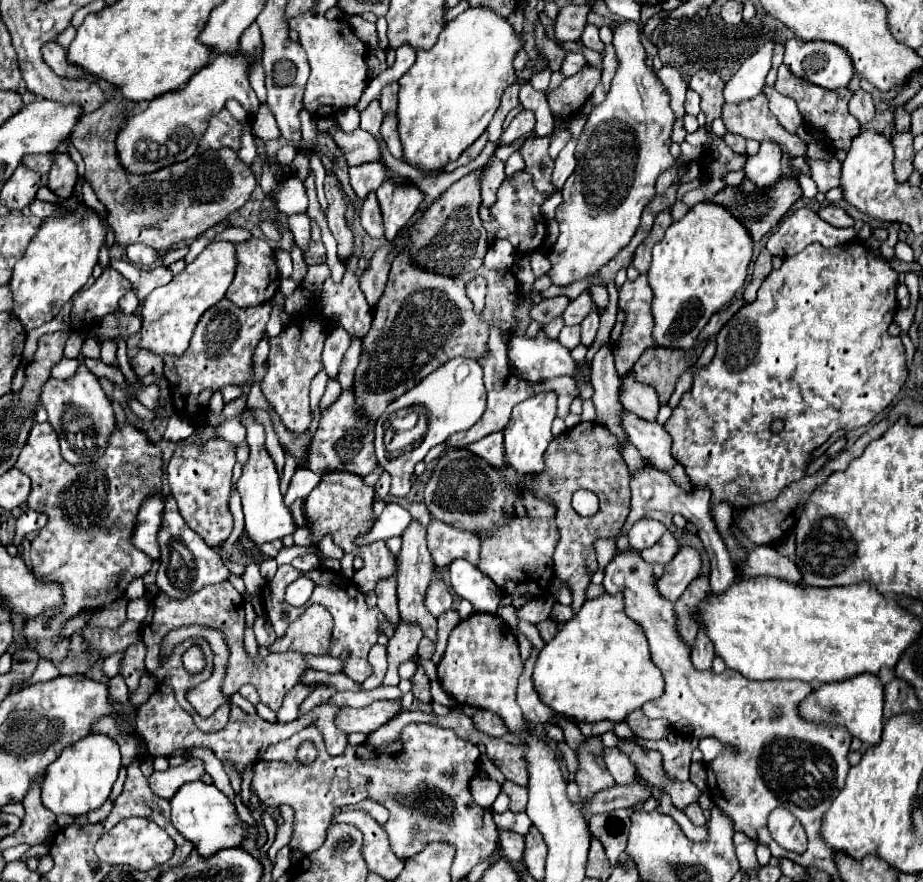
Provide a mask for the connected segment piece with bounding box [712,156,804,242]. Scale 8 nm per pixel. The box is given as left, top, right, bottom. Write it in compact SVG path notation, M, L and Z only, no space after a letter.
M792 158L788 160L788 172L780 176L780 180L772 186L772 188L758 188L752 180L744 180L740 186L726 186L722 188L718 194L712 196L712 204L718 204L722 208L726 208L750 234L750 238L754 242L760 242L762 236L766 236L780 220L782 216L790 210L790 206L802 198L802 190L800 190L800 182L798 176L800 172L804 172L804 168L800 168L802 162L800 158Z

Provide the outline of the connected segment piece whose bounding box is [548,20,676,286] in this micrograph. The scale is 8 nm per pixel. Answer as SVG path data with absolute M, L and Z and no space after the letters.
M622 22L614 28L614 48L618 54L618 72L612 80L606 100L588 116L588 122L578 138L576 146L576 170L566 180L562 188L562 204L556 208L556 222L560 226L560 236L556 238L552 252L548 256L550 270L548 276L556 286L568 286L572 282L584 280L596 274L604 264L608 264L634 236L642 210L656 194L656 178L666 172L674 158L670 156L670 134L676 116L670 108L670 94L658 76L646 66L644 46L640 42L642 24Z

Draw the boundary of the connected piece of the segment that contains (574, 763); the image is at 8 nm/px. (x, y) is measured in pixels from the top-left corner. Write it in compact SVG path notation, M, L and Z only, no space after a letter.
M558 742L558 748L562 750L562 758L564 758L564 762L566 762L566 768L574 774L574 772L578 770L578 756L576 756L576 752L570 750L570 748L566 746L566 742Z

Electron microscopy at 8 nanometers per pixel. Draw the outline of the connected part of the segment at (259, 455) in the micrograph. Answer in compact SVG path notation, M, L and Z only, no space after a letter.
M246 408L238 414L242 426L246 428L246 442L250 448L250 456L248 462L242 466L242 476L238 478L236 486L238 492L242 496L242 508L244 508L244 516L246 516L246 534L254 544L264 544L264 542L272 542L276 538L284 538L286 534L294 534L296 532L296 524L292 520L290 510L284 506L280 488L278 488L278 480L280 474L274 466L272 456L266 450L266 438L264 438L264 426L254 418L254 414Z

